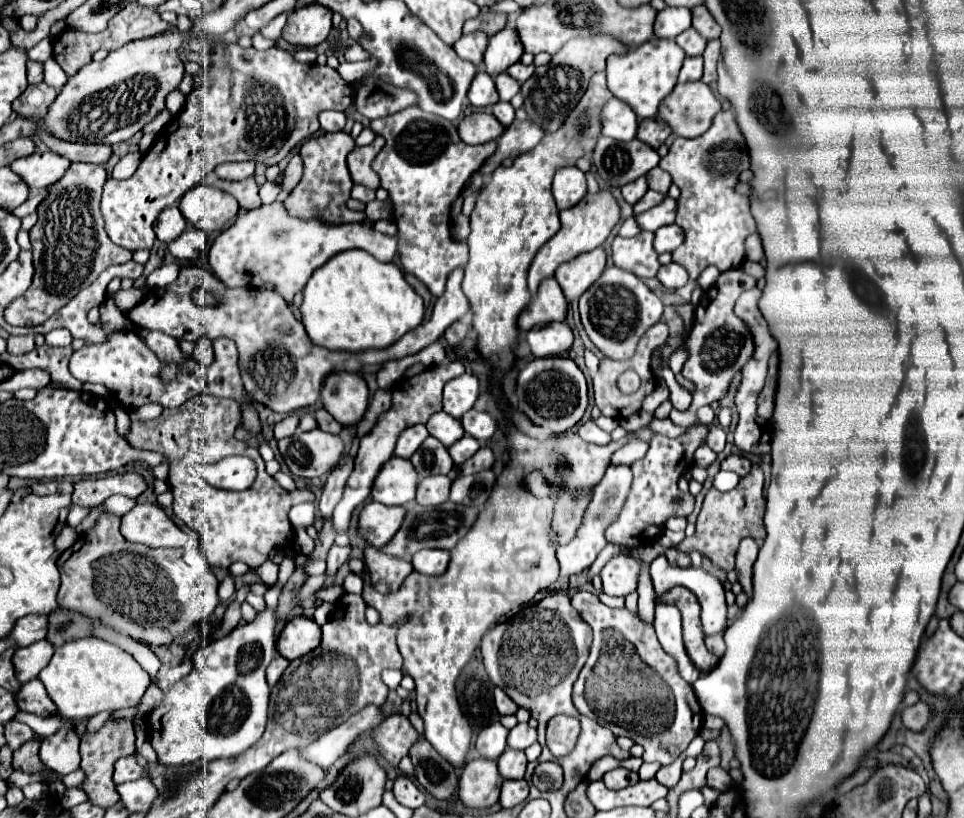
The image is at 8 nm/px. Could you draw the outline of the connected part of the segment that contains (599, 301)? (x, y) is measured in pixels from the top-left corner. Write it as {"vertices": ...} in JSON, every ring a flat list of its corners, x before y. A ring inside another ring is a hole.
{"vertices":[[607,267,603,275,579,299,579,311,583,327,595,347,611,359,627,359,635,353,635,343,639,341,639,337,661,319,663,303,631,271]]}

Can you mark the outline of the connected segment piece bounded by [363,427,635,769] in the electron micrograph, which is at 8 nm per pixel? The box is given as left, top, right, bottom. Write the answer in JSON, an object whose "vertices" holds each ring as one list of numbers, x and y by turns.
{"vertices":[[511,427,507,431,509,461,497,477,491,497,479,511,471,531,457,543,457,547,451,549,449,569,439,577,413,571,413,575,405,579,403,587,391,595,377,593,371,587,369,575,363,577,363,599,381,613,381,621,385,625,393,625,397,619,407,617,407,621,399,627,397,647,403,655,403,669,417,685,417,711,425,721,425,739,455,769,465,765,471,745,471,727,459,707,455,679,473,657,473,651,491,625,499,623,499,619,509,611,519,611,521,605,529,603,539,591,551,587,559,577,555,543,551,543,549,537,557,499,535,497,529,493,523,487,525,477,539,471,553,487,561,485,571,491,593,491,593,487,601,481,611,455,631,439,635,439,633,431,609,445,585,443,579,435,561,435,543,443,521,433,517,427]]}

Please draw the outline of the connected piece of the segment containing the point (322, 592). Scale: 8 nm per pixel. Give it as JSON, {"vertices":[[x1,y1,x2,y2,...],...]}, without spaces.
{"vertices":[[331,585,331,587,323,587,315,593,317,599,321,601,327,601,327,603,335,603,339,597,343,595,343,587,341,585]]}

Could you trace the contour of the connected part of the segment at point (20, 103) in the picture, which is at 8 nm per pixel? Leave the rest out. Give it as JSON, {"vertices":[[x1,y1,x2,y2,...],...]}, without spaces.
{"vertices":[[47,83,29,85,19,99,13,103,13,111,23,119,43,119,49,111,49,105,55,101,57,91]]}

